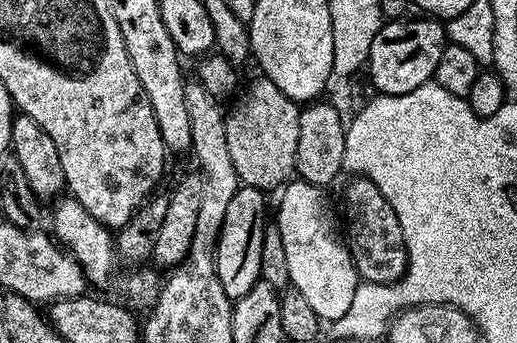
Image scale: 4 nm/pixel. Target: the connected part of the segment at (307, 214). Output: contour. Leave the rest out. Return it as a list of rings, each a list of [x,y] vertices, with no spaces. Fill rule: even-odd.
[[[290,181],[280,191],[281,203],[277,206],[275,225],[279,228],[279,236],[283,236],[283,248],[287,248],[290,283],[303,292],[319,317],[331,324],[346,314],[359,279],[348,245],[342,241],[342,231],[341,234],[337,231],[338,215],[337,218],[333,215],[333,206],[324,193],[326,191],[315,184]]]

